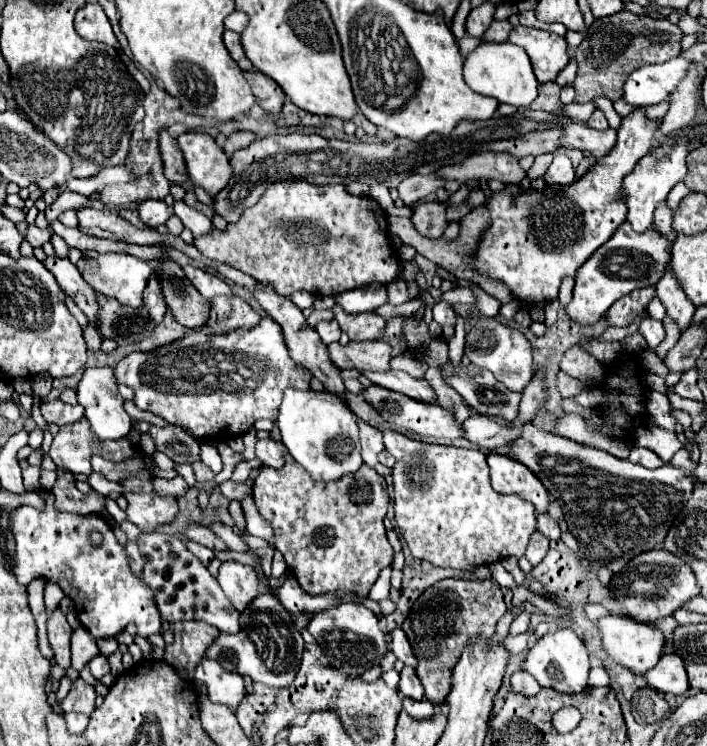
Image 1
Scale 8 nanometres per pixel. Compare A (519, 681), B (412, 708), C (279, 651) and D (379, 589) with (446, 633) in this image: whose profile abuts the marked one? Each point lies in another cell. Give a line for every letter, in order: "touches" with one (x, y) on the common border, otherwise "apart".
A: apart
B: touches (431, 702)
C: apart
D: apart

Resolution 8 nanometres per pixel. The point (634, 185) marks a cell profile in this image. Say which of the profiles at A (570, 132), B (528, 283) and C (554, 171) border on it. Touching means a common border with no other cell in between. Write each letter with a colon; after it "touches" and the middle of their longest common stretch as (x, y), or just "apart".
A: apart
B: touches (626, 176)
C: apart

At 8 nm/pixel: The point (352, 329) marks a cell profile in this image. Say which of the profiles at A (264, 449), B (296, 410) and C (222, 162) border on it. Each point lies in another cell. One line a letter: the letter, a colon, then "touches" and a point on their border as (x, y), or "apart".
A: apart
B: apart
C: apart

